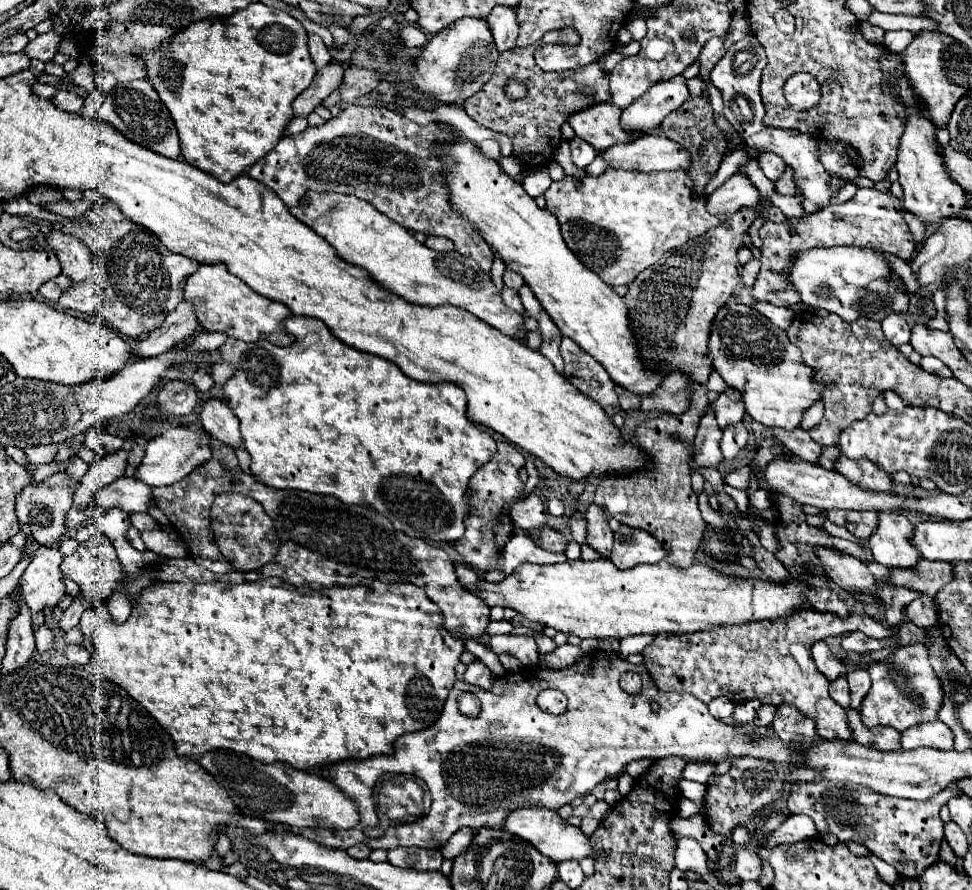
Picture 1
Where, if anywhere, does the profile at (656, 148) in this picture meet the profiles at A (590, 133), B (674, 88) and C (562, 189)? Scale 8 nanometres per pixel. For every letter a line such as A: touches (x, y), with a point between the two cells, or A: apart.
A: touches (615, 144)
B: touches (647, 133)
C: touches (648, 171)

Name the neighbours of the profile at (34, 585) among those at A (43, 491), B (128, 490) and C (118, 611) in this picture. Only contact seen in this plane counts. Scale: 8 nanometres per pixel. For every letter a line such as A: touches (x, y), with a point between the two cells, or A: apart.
A: touches (48, 545)
B: apart
C: apart

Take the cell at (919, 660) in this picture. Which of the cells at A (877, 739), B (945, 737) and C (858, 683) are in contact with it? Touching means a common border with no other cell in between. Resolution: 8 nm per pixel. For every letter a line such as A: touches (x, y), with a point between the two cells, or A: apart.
A: touches (875, 726)
B: touches (917, 724)
C: touches (869, 688)

